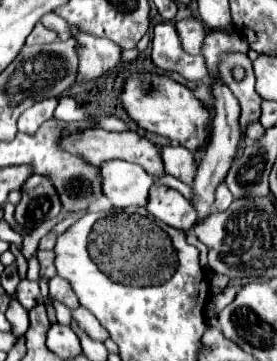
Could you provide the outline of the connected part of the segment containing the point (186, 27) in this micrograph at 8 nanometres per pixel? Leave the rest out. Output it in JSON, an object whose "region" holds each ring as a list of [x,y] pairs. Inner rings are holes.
{"region":[[[185,17],[181,21],[175,23],[177,31],[179,31],[179,37],[181,37],[181,43],[183,43],[183,49],[191,55],[199,53],[201,47],[203,47],[203,35],[207,33],[205,25],[195,19],[195,17]]]}

